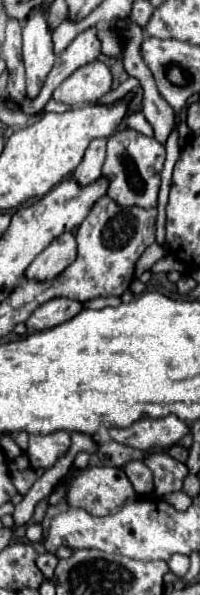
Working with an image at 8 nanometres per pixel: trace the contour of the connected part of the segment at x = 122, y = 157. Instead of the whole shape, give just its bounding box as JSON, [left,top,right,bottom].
[102,128,166,208]

